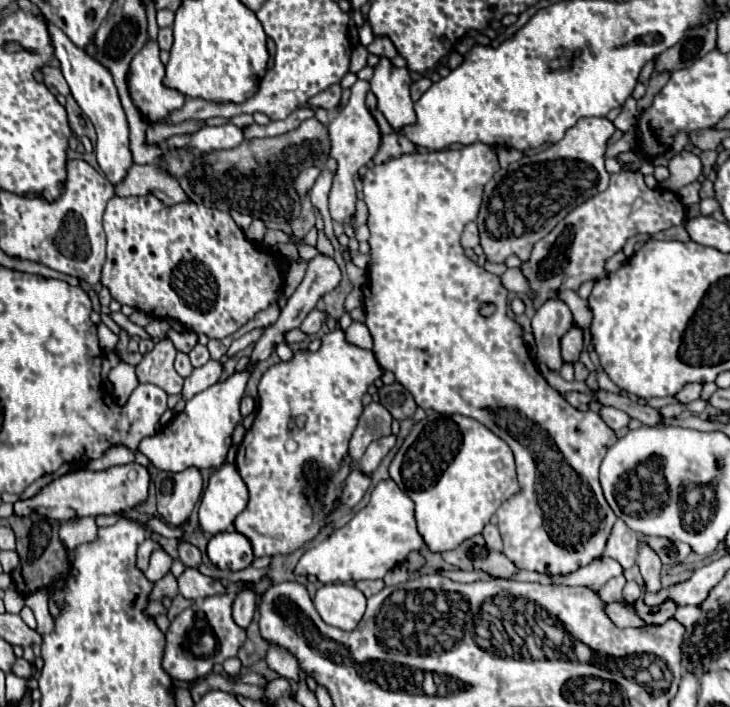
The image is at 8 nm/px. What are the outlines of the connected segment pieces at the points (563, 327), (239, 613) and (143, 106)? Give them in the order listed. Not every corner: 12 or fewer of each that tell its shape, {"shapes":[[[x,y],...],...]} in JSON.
{"shapes":[[[563,300],[531,320],[537,358],[561,370],[561,338],[573,324]],[[239,590],[233,600],[233,618],[247,628],[255,614],[255,594]],[[157,41],[131,60],[127,88],[135,108],[159,122],[185,102],[163,86]]]}

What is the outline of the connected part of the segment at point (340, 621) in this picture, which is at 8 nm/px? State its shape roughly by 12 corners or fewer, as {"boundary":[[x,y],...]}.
{"boundary":[[325,584],[313,600],[335,628],[355,630],[367,598],[351,584]]}

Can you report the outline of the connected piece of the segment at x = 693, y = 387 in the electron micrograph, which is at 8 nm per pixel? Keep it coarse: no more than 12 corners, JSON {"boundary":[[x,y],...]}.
{"boundary":[[685,384],[675,398],[679,402],[697,400],[701,384]]}

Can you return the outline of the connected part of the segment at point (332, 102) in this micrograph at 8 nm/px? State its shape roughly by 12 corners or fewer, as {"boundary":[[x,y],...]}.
{"boundary":[[341,84],[319,92],[309,106],[325,110],[337,108],[343,92]]}

